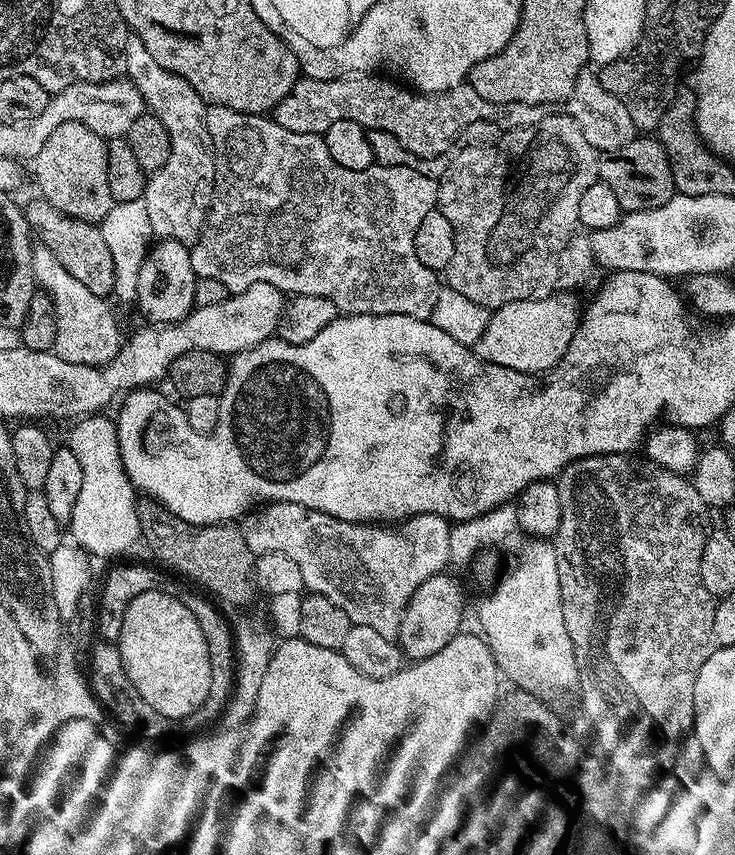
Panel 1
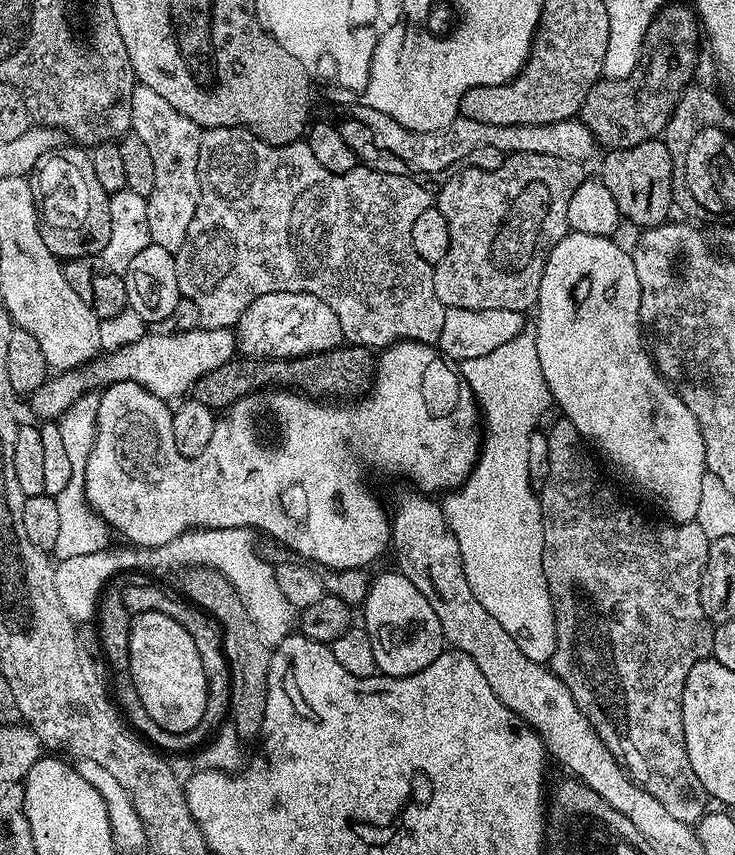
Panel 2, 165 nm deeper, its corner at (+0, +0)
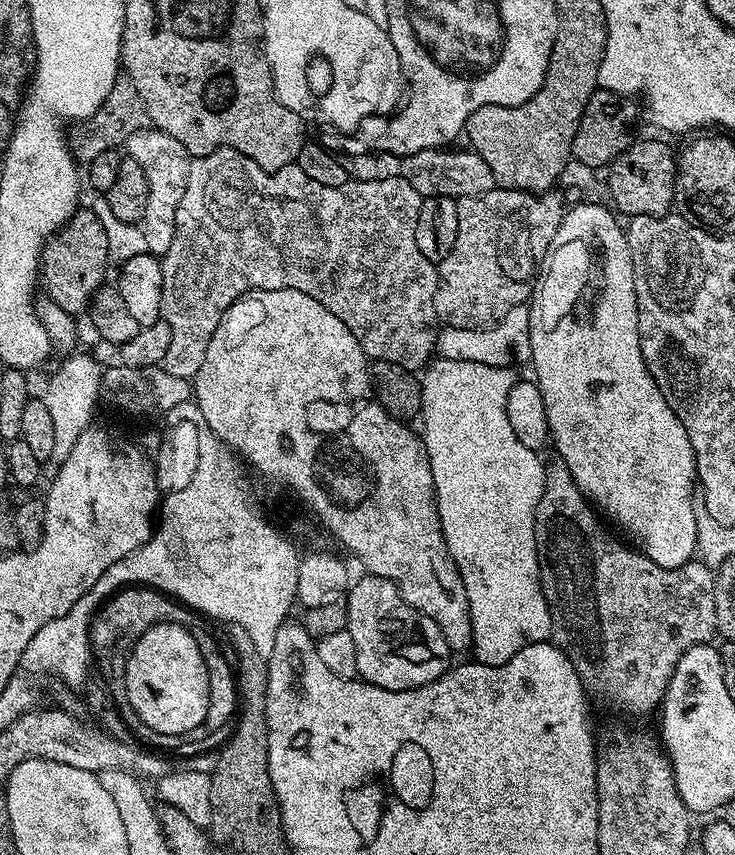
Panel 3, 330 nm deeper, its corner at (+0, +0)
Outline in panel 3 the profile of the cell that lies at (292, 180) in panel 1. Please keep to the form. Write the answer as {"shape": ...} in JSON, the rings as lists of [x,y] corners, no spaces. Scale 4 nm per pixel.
{"shape":[[[219,148],[208,156],[198,156],[193,159],[190,166],[190,174],[186,180],[186,194],[182,194],[182,202],[178,202],[178,214],[176,215],[176,229],[174,230],[174,242],[170,242],[170,250],[160,260],[162,266],[162,306],[160,315],[163,323],[170,326],[170,346],[166,349],[166,358],[162,365],[162,371],[166,374],[174,374],[174,378],[186,378],[192,380],[198,374],[202,366],[202,358],[206,358],[206,346],[210,346],[210,338],[214,330],[218,330],[218,322],[226,314],[229,306],[248,292],[256,290],[302,290],[302,294],[310,294],[310,298],[318,298],[330,314],[342,318],[358,338],[362,350],[373,361],[385,360],[394,362],[403,368],[420,370],[433,359],[436,352],[436,334],[438,321],[436,318],[436,286],[438,283],[437,265],[431,264],[418,250],[418,242],[414,238],[414,230],[418,226],[418,210],[422,197],[410,182],[402,178],[386,178],[385,180],[353,180],[349,179],[342,186],[322,186],[322,182],[314,182],[314,178],[306,178],[302,170],[296,164],[288,164],[277,172],[267,172],[254,162],[246,154],[242,154],[233,148]]]}

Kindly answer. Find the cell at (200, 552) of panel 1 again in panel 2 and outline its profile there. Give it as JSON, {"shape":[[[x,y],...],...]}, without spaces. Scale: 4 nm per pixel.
{"shape":[[[194,568],[185,571],[183,576],[183,595],[212,617],[224,637],[224,653],[228,659],[228,669],[232,679],[231,723],[235,724],[241,737],[259,737],[266,714],[266,690],[271,651],[262,642],[242,598],[236,593],[236,587],[221,572],[213,572],[211,568]]]}

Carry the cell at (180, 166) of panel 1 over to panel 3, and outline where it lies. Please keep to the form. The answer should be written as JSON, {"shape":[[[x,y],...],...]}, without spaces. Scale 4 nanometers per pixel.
{"shape":[[[145,126],[139,132],[130,134],[126,142],[126,155],[134,158],[134,162],[142,166],[142,174],[146,174],[150,198],[146,202],[146,214],[142,221],[144,237],[148,252],[157,258],[163,258],[170,250],[170,242],[174,242],[178,202],[182,202],[182,194],[186,194],[186,180],[193,157],[188,155],[178,138],[170,138],[170,134],[151,126]]]}

